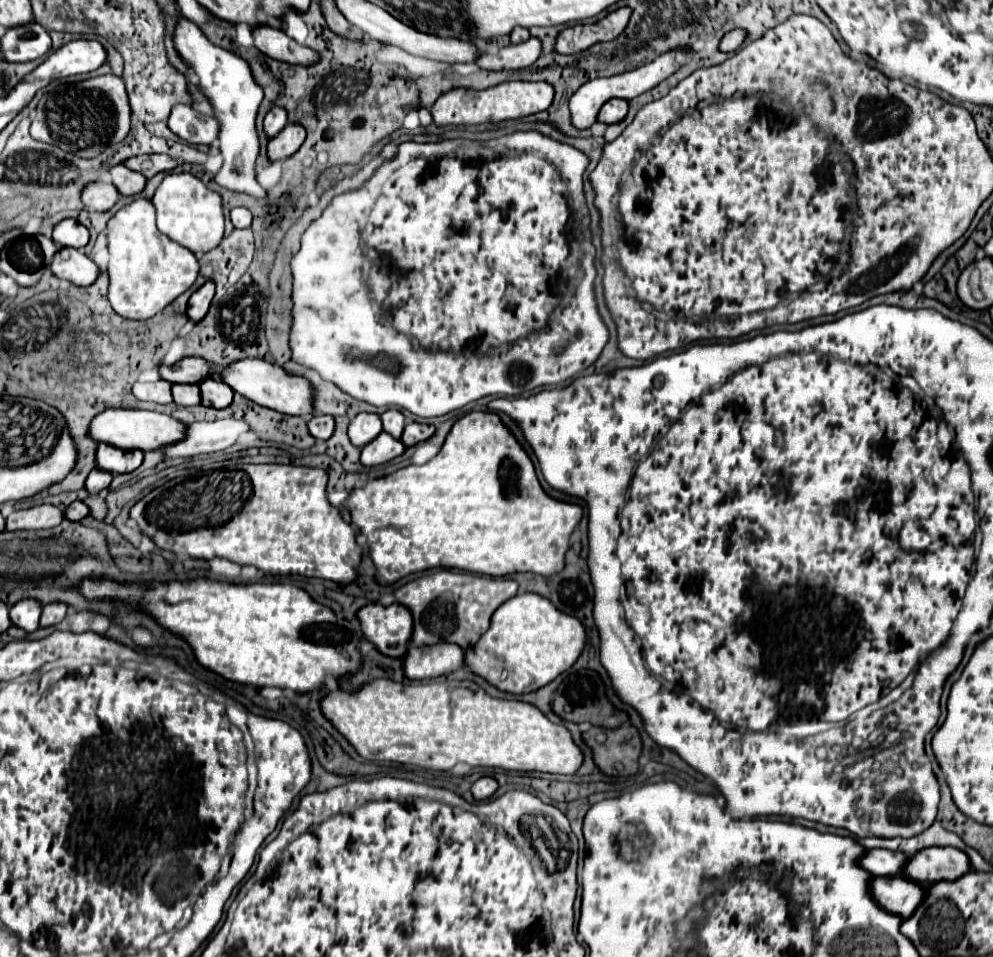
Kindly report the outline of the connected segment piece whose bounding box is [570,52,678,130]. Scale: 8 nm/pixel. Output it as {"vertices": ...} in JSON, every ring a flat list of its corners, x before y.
{"vertices":[[668,52,668,54,658,56,654,62,648,62,648,64,644,64,644,66,632,70,632,72,624,72,624,74,610,76,610,78,596,78,596,80,586,82,570,98,570,122,572,122,572,126,578,128,578,130,586,130,586,128,590,128,596,122,596,116,598,116,600,108,608,100,612,100,612,98,632,100,632,98,636,98,636,96,652,90,654,86,658,86,662,80,666,80,670,74,674,74,678,70,678,64,676,64,674,58,676,58,676,52]]}

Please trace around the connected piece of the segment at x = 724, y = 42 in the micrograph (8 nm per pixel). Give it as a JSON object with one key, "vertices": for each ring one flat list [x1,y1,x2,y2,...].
{"vertices":[[740,28,738,30,732,30,732,32,726,32,722,36,718,48,720,48,720,52,734,52,734,50,738,50,742,46,744,38,746,38,746,32,740,30]]}

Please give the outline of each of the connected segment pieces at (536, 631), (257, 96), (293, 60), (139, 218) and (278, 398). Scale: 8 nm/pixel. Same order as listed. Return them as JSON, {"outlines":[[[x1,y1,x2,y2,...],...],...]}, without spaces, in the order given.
{"outlines":[[[516,594,492,616,488,632,466,650,464,666,488,684,510,694,534,692,566,672,582,654,586,642,584,626,578,618,562,614,540,594]],[[184,16,178,20,172,32,172,42,174,42,174,50,178,52,178,56,188,64,188,68,192,68,198,74,200,78,198,86,208,98,210,106,214,108,214,118,218,118,220,122,218,142,220,142,220,154,224,158,224,164,220,172,214,176,214,182,234,192,244,192,256,198,264,198,266,190,256,182,256,174,254,174,254,162,260,152,254,120,256,120,256,112,258,112,264,92,254,82,250,66,240,56,220,46,214,46,204,36,204,32,194,22,186,20]],[[258,26,252,30,252,34,256,48,266,56,276,58,278,62,286,62,294,66,312,66,312,62,320,62,320,56,314,50,298,44,282,30,270,26]],[[138,198,124,206,108,222,108,230,108,302,122,318,148,320,196,282,200,270,196,256,158,232,156,212,150,200]],[[246,358,246,360,234,362,232,366,224,366,224,370,220,370,220,380,226,382,234,392,276,412,290,414,290,416,302,416,302,414,314,412,312,382,308,382,306,378,288,374,282,366,276,366,264,358]]]}

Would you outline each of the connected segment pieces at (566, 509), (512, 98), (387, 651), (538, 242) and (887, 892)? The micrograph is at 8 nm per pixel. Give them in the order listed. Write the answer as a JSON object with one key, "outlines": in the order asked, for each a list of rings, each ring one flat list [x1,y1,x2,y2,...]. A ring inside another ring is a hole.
{"outlines":[[[470,412,466,416,462,416,460,420,456,420,456,424,452,426,450,434,446,436,440,452,436,454,436,458,432,458,430,462,422,464,422,466,406,466,400,468,388,476,376,478,376,480,368,480,366,486,362,488,354,488,348,496,348,500,344,502,344,506,350,510,352,522,354,526,360,528,360,532,368,538,368,548,370,548,370,558,376,566,376,582,386,586,386,584,394,584,396,580,408,576,408,574,416,574,416,572,424,572,430,568,458,568,464,572,476,572,476,574,486,574,486,576,512,576,518,572,532,572,532,574,542,574,542,576,552,576,558,574,564,568,564,554,568,550,568,540,572,530,576,528,576,524,582,518,582,508,576,504,566,504,566,502,558,502,554,498,550,498,540,482,536,480,536,472,534,472,534,464,528,458,528,454,524,452,524,448,516,442,516,438,508,432,508,428,504,428,502,420,498,418,498,414,494,412]],[[502,82,488,90,464,90,456,88,442,94,430,108,436,126,478,126,478,124,498,124,504,120,518,120,536,112,546,110,552,104,554,88,546,82]],[[366,604,356,612,362,634,384,656,402,658,412,636,412,614,400,604]],[[533,130,516,131,516,134,505,135,484,143,472,142,472,140,444,140,438,144,404,142,398,150,398,156,392,162,386,162,382,168,378,168,376,174,360,190,336,196,332,204,324,210,324,214,316,222,312,222,310,228,302,234,302,248,292,258,292,276,294,276,294,290,292,290,294,322,292,322,292,332,290,332,292,360,302,366,314,368,316,372,320,372,324,380,334,382,336,386,340,386,340,390,344,390,346,394,358,400,364,400,374,406,398,406,422,418,442,416,446,412,458,410,490,394,520,396,538,386,556,386,568,378,574,378,578,372,586,370,590,364,596,362,596,358,600,356,602,348,608,342,608,328,604,326,596,308,596,300,594,300,596,249,592,244,589,229,589,212,584,204,583,174,586,166,588,166,588,158,580,150,568,144,550,140],[362,236,366,240,366,260,364,260],[568,240,578,242,582,250,582,256,580,256,582,282,578,286,576,298,568,302,564,310,556,310,556,302,554,302,556,296,550,292,548,280,558,272,560,262,566,260,568,256],[404,274,408,276,406,288,402,288],[374,304,378,310,386,308,392,312,392,324,388,320,382,320,382,314,374,310],[392,326,404,334,396,334],[416,338,432,338,432,344,416,346]],[[904,876,872,878,870,894,872,898,876,898,880,908,900,918,910,918,916,906,924,900,924,888,906,880]]]}

